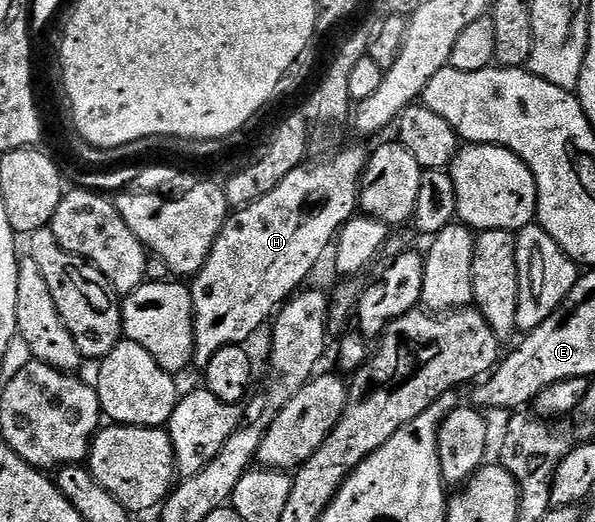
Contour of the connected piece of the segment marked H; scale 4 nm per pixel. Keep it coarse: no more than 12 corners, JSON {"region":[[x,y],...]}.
{"region":[[370,151],[234,209],[192,279],[193,361],[240,346],[358,213]]}

